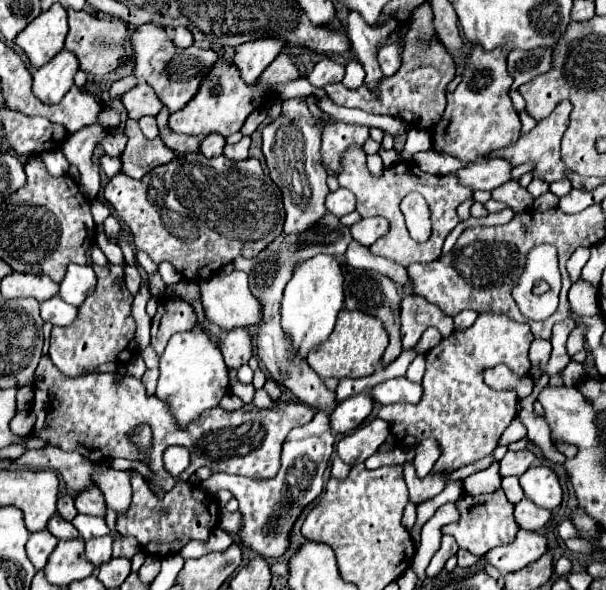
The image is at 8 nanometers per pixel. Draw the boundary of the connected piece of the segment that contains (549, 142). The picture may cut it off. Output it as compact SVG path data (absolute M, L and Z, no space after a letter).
M570 101L558 103L556 109L542 123L538 123L528 135L520 135L520 139L518 139L518 143L514 147L498 149L498 151L492 151L490 155L506 159L512 167L518 167L518 165L524 165L524 163L532 163L534 165L534 169L530 171L532 177L534 179L544 179L546 183L554 183L554 181L566 177L568 169L562 163L562 159L560 159L560 141L562 141L564 131L568 129L568 117L570 117L570 113L572 113L572 103Z

